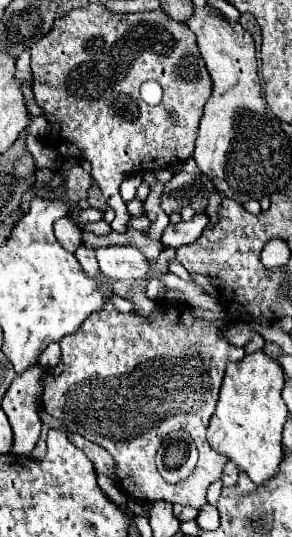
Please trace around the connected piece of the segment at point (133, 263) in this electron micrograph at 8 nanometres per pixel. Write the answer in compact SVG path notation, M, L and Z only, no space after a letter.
M129 245L129 247L101 247L97 249L97 259L101 273L107 279L145 279L151 275L151 265L145 255Z

